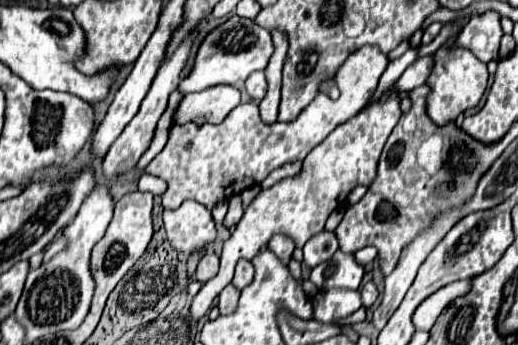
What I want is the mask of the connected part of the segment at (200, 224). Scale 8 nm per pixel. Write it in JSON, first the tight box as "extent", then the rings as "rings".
{"extent":[163,201,215,255],"rings":[[[185,201],[179,209],[163,213],[169,243],[185,255],[197,249],[211,249],[215,241],[215,221],[211,211],[197,201]]]}

